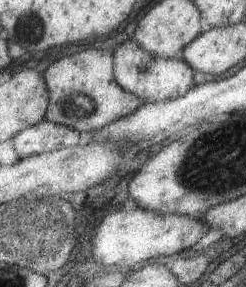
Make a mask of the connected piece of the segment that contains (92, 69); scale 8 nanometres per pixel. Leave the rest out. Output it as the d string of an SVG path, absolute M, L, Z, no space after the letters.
M85 49L63 56L41 73L49 97L44 119L80 131L94 132L120 117L132 114L142 101L121 89L112 74L112 52Z

